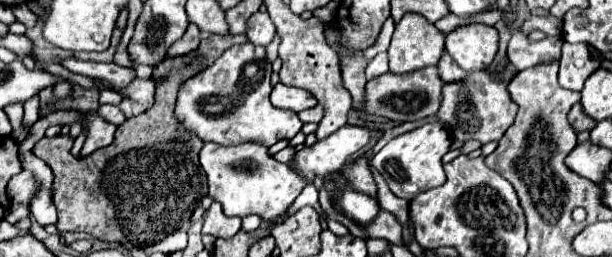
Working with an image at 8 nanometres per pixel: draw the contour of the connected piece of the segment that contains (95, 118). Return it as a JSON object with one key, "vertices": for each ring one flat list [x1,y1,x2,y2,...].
{"vertices":[[84,111,82,115,84,115,84,119,80,121,80,125,82,125,82,131,86,133,86,141,80,149,82,157,88,157,96,149,102,149,102,147,108,147,114,143,114,133,118,129,116,125,102,119,98,115,98,111]]}

